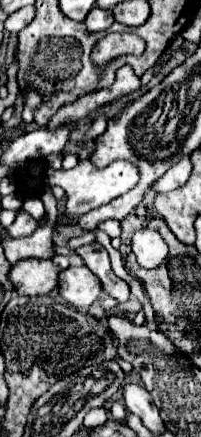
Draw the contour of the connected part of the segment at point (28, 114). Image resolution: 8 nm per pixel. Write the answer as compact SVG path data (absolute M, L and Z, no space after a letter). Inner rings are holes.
M34 90L24 92L24 122L30 124L34 122L34 108L40 106L40 96Z

